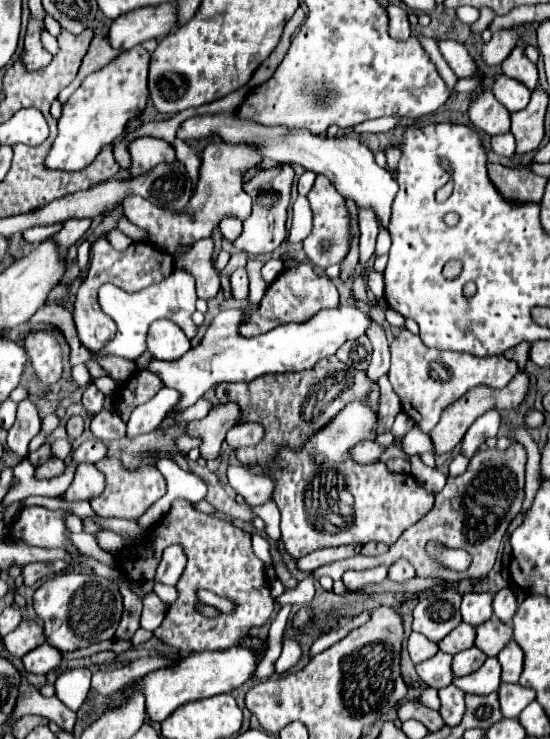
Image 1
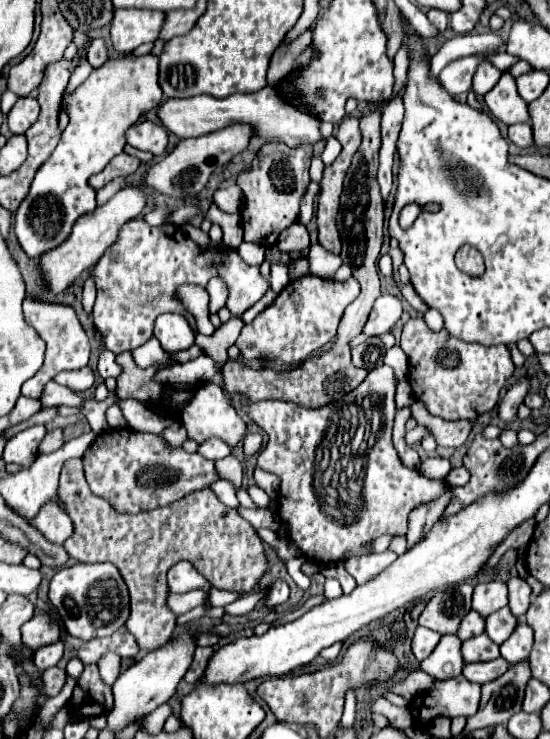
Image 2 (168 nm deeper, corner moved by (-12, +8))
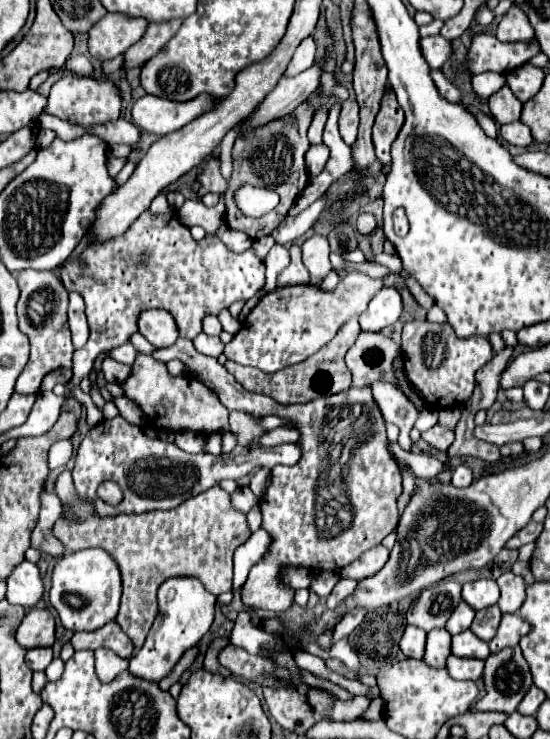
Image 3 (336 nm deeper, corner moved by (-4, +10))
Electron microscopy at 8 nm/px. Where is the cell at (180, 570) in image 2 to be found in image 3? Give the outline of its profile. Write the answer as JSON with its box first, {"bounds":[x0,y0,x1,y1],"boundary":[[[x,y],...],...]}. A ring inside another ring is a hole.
{"bounds":[128,576,216,682],"boundary":[[[172,576],[158,590],[158,604],[160,604],[160,614],[144,646],[138,650],[136,656],[130,658],[128,664],[128,672],[134,678],[152,680],[152,682],[160,682],[162,678],[166,678],[180,662],[184,652],[190,650],[194,644],[198,644],[200,638],[208,632],[214,620],[216,596],[210,594],[202,586],[202,582],[194,576]]]}

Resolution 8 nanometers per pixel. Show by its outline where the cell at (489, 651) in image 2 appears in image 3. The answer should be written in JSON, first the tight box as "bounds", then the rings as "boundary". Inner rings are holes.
{"bounds":[452,630,490,660],"boundary":[[[466,630],[466,632],[452,636],[452,654],[460,656],[460,658],[482,658],[482,660],[486,660],[490,656],[490,648],[472,630]]]}

